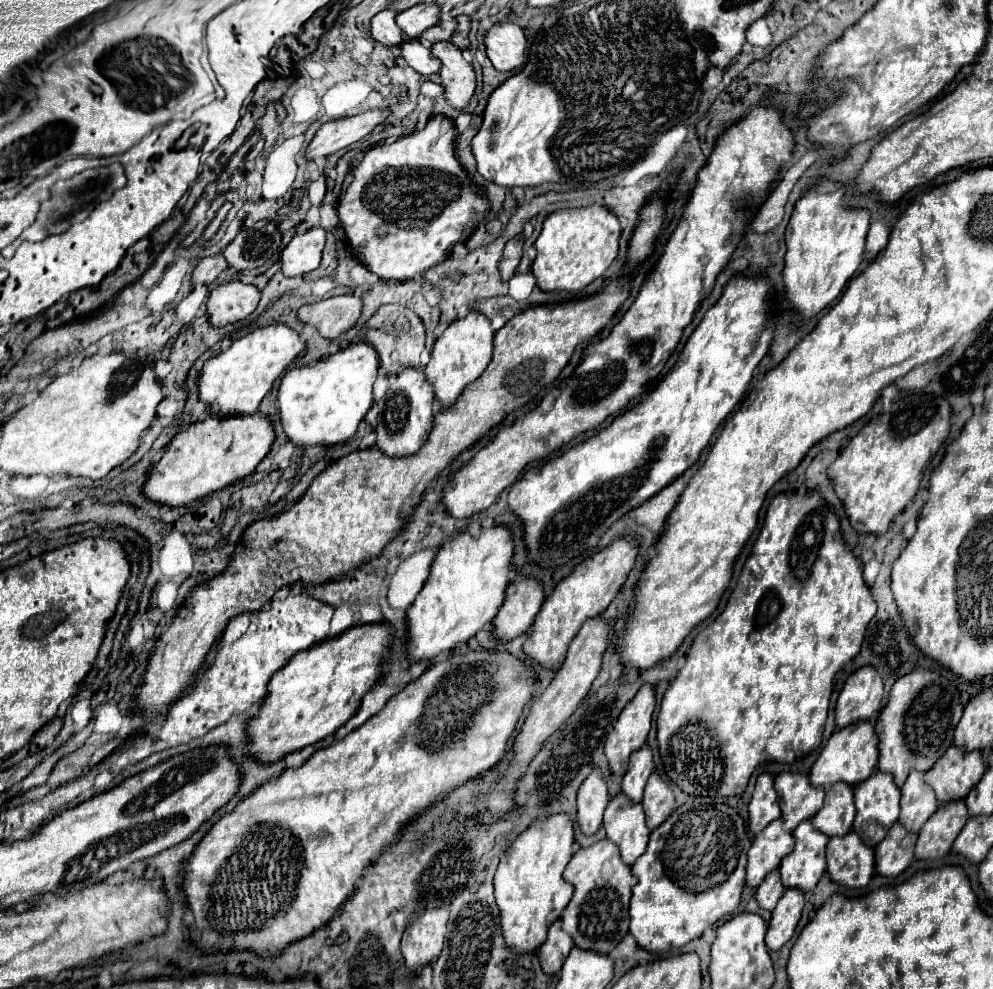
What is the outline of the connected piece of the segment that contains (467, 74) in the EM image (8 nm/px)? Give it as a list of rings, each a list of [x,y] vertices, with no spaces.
[[[448,41],[432,45],[432,53],[436,55],[436,59],[442,61],[440,85],[444,87],[446,103],[454,109],[464,109],[476,89],[472,65],[466,63],[462,51]]]

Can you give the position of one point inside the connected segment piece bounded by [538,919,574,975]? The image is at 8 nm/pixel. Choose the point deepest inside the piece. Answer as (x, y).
(555, 949)

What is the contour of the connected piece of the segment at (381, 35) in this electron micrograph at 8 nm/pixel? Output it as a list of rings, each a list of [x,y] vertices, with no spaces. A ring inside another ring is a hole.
[[[380,11],[378,15],[372,17],[370,21],[370,37],[384,45],[384,47],[394,47],[402,43],[402,31],[398,29],[396,21],[394,21],[396,13],[394,11]]]

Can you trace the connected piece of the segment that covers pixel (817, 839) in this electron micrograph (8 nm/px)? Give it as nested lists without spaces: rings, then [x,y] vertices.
[[[804,819],[794,829],[794,851],[786,855],[780,863],[780,875],[784,887],[798,887],[802,891],[810,891],[820,881],[826,869],[826,843],[828,835],[814,829],[810,819]]]

